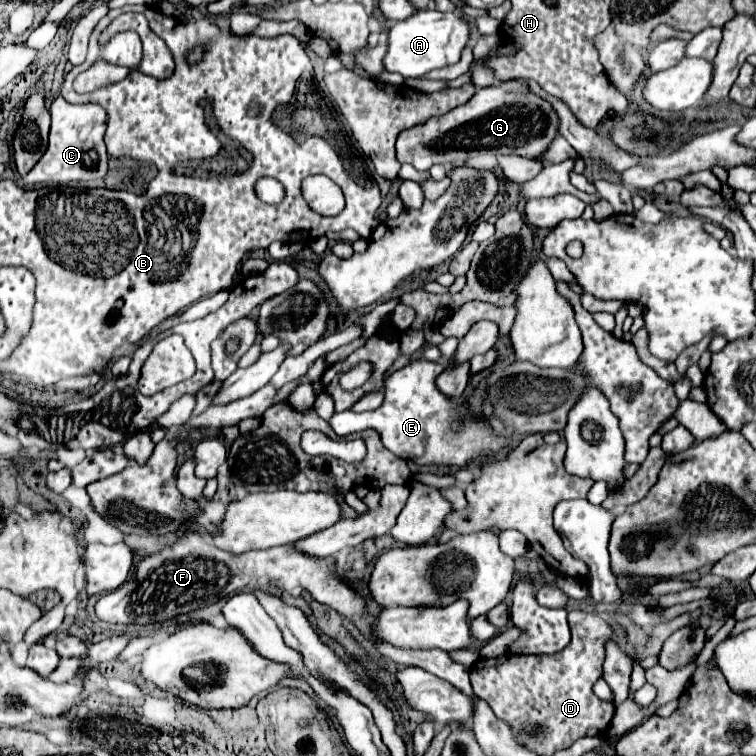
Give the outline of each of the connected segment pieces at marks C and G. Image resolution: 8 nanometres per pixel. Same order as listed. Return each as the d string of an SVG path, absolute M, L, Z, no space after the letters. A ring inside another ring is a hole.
M62 96L50 104L52 130L48 150L40 162L22 178L24 186L34 184L62 184L62 182L86 182L104 178L108 172L108 154L104 146L106 112L98 104L70 104Z
M510 80L510 82L500 82L496 86L480 88L466 104L456 106L454 110L446 112L444 116L430 118L422 126L412 126L406 132L400 132L398 142L396 142L396 156L398 156L398 162L412 164L416 170L430 170L434 164L450 166L458 160L466 160L466 158L452 158L452 152L476 150L476 148L480 148L480 150L494 148L494 150L500 150L502 154L518 154L518 156L534 158L534 156L540 156L542 152L546 152L546 146L550 146L556 132L558 132L558 116L554 114L552 106L546 104L542 98L526 92L518 84L514 84L514 80Z

